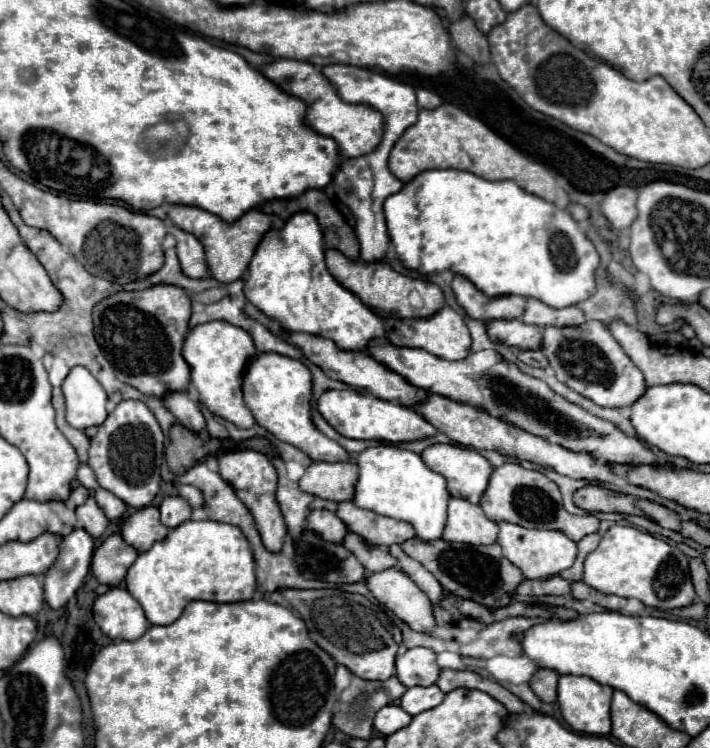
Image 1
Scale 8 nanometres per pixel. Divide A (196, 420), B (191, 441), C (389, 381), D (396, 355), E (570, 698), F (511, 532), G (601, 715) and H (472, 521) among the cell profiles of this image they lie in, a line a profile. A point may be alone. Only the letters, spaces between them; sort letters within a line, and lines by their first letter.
A
B
C
D
E G
F
H

